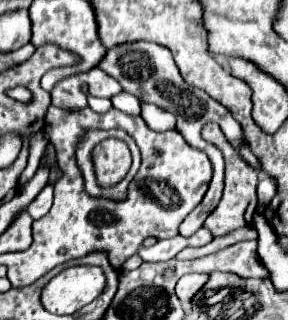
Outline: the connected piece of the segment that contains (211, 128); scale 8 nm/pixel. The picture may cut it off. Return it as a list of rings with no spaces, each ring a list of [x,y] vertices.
[[[206,123],[204,125],[204,131],[202,131],[204,139],[214,143],[222,153],[224,153],[224,159],[226,159],[226,185],[224,185],[224,195],[218,203],[218,207],[206,217],[204,221],[204,227],[210,229],[210,233],[215,237],[225,235],[239,227],[248,226],[248,222],[252,221],[254,211],[256,211],[256,185],[258,185],[258,171],[248,165],[240,153],[228,143],[228,139],[224,137],[224,133],[220,131],[220,127],[216,123]]]

